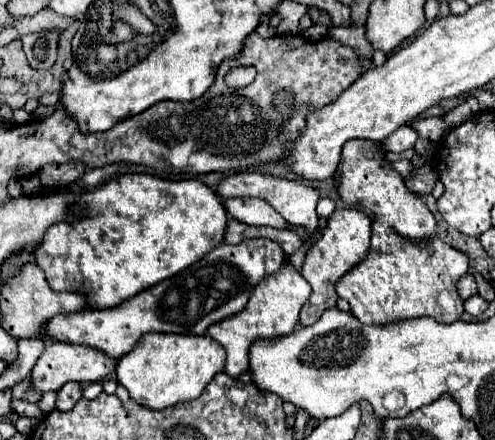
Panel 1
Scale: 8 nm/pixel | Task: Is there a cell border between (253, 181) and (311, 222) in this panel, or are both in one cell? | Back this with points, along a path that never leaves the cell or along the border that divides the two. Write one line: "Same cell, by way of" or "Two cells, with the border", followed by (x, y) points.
Same cell, by way of (283, 187), (313, 218)

